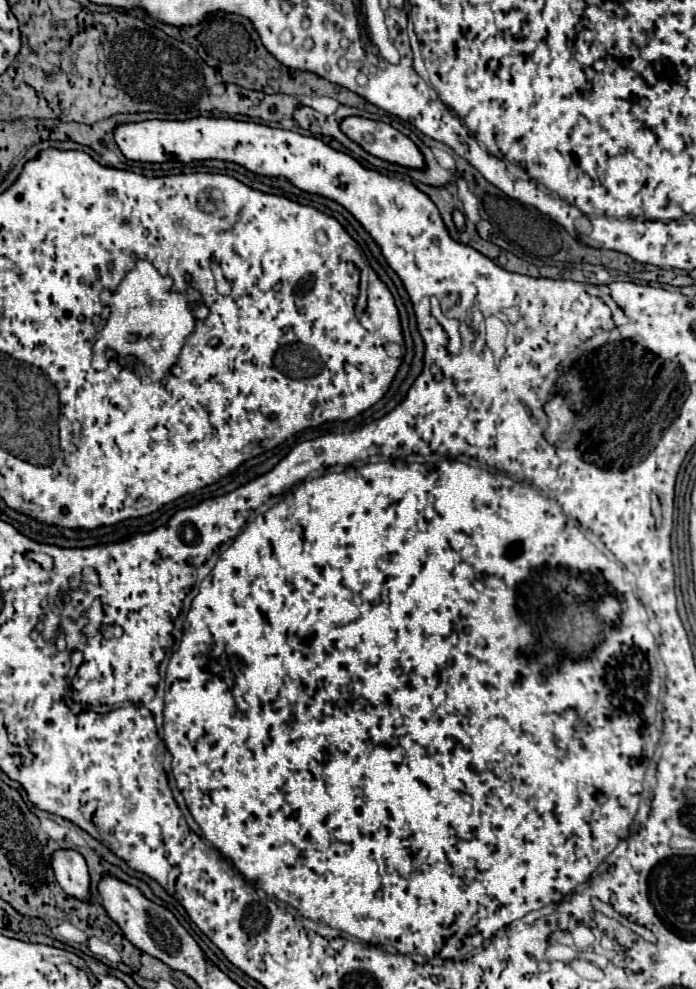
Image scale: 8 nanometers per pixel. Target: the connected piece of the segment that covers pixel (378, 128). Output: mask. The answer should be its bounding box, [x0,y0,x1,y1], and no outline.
[340,116,424,168]

